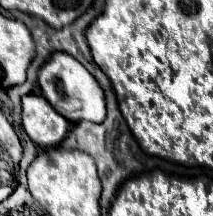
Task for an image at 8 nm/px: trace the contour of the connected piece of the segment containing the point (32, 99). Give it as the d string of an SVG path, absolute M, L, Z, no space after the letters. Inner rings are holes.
M26 94L22 98L22 126L30 140L40 148L58 146L68 132L68 120L38 94Z

